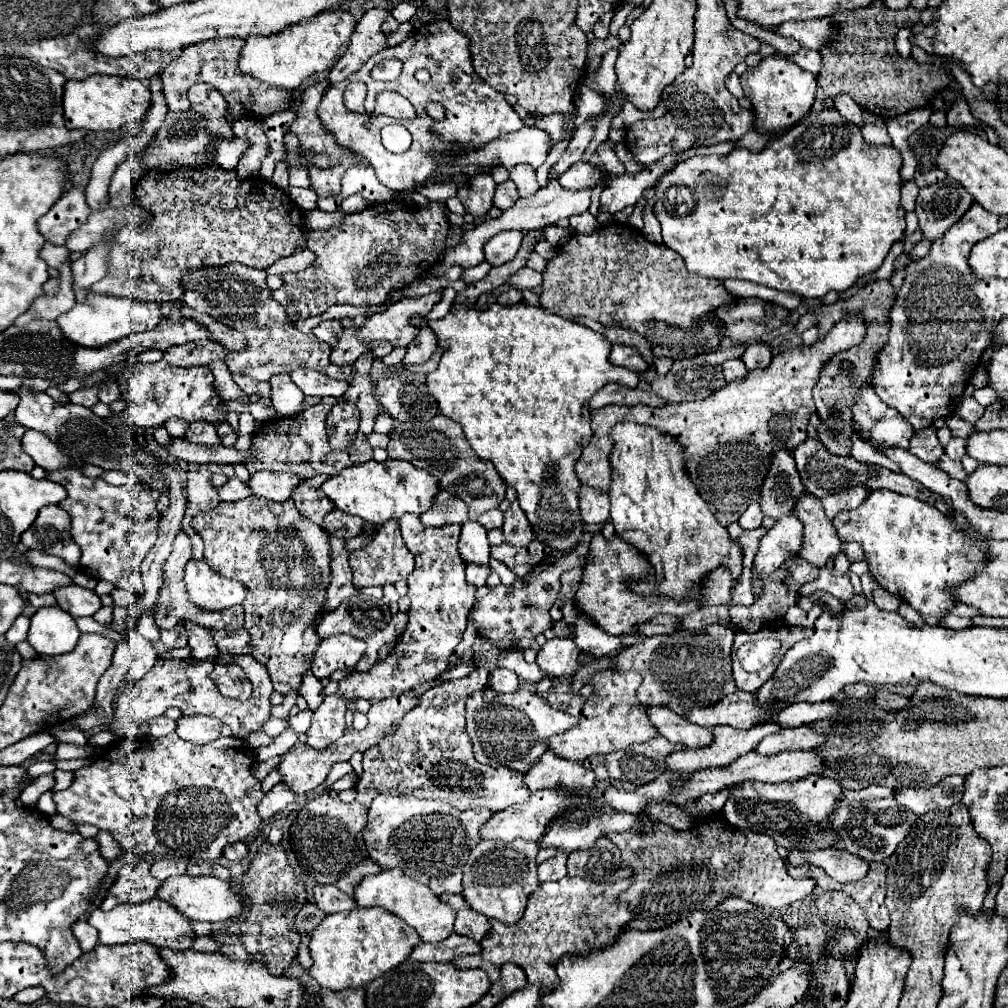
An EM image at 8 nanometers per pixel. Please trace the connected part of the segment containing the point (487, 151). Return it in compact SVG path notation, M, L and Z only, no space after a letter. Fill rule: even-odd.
M524 126L520 132L512 132L504 138L498 138L486 146L482 146L480 150L472 152L472 154L466 154L462 156L460 160L454 162L454 166L450 168L452 174L456 172L466 172L466 174L474 174L474 168L480 168L480 166L504 166L504 168L512 168L516 164L530 164L532 168L538 168L544 164L548 152L552 150L552 140L550 140L550 134L546 130L540 130L536 126Z

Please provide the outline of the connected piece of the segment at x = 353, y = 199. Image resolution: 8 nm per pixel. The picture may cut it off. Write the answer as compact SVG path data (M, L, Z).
M354 194L354 196L350 196L350 198L344 198L342 210L344 210L346 214L360 212L360 210L362 210L362 196L360 196L360 194Z

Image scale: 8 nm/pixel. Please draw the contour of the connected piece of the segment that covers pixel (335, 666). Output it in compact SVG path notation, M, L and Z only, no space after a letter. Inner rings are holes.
M348 634L324 638L316 648L316 656L312 656L312 674L316 678L326 678L340 668L354 666L362 658L364 650L364 640L356 640Z

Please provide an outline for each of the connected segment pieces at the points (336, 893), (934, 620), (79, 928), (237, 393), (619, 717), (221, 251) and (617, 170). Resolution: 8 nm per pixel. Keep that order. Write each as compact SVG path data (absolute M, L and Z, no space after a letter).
M316 886L314 888L314 904L326 914L346 912L356 906L354 898L340 892L336 886Z
M886 488L872 490L866 496L866 500L852 512L838 512L838 516L832 518L832 524L842 540L862 544L864 560L868 562L870 574L874 576L878 586L882 586L884 590L888 590L888 592L896 594L898 598L902 598L904 602L908 602L924 618L924 622L928 626L938 624L938 620L944 614L948 614L948 610L956 602L952 598L952 594L948 592L948 588L958 586L972 574L980 572L982 562L986 558L984 556L986 546L978 544L978 540L984 540L984 538L978 536L968 526L966 518L960 512L956 512L956 522L950 522L936 506L922 502L918 498L912 498L912 496L902 496L902 494L886 490Z
M78 920L78 922L72 924L72 934L76 936L76 940L78 940L78 944L80 944L80 948L82 948L84 952L88 952L90 948L94 948L94 946L98 944L98 936L96 936L96 932L92 930L92 926L88 926L88 924L82 922L82 920Z
M228 368L218 370L218 380L214 380L214 388L222 400L236 400L250 404L250 398L240 390L240 386L232 380L232 374Z
M604 670L604 672L596 672L590 678L590 682L596 686L594 688L596 694L590 700L584 700L580 694L570 694L570 680L568 678L558 680L556 686L548 692L546 700L550 706L564 710L568 714L576 714L580 718L576 728L570 728L568 732L552 736L552 740L548 740L548 750L552 750L560 758L582 762L588 756L624 750L630 744L646 742L658 734L636 698L636 688L642 682L636 672L632 672L632 670L630 672L628 670L626 672L624 670L622 672Z
M206 168L204 172L192 172L192 176L182 178L182 176L168 176L168 180L156 180L156 184L146 184L148 180L154 180L154 176L146 176L138 186L136 186L136 202L148 210L152 214L152 220L148 226L142 226L136 230L136 238L116 238L114 246L112 246L112 254L110 254L110 268L108 268L108 276L96 284L92 284L90 288L76 288L74 284L74 294L76 294L76 302L84 302L88 300L90 294L104 294L104 296L128 296L128 298L136 298L136 300L144 300L144 302L170 302L170 300L180 300L184 296L184 284L182 278L188 272L196 272L196 268L214 268L214 266L222 266L222 264L230 264L230 262L238 262L250 268L260 268L266 270L272 262L276 262L282 256L292 254L292 250L296 246L304 246L304 210L298 208L290 196L276 188L274 184L270 184L270 190L266 190L266 182L262 178L254 178L254 180L238 180L236 170L232 172L220 172L220 168Z
M606 144L606 146L598 146L598 156L604 156L604 170L610 174L624 174L626 168L624 164L618 160L618 156L614 154L614 150Z

